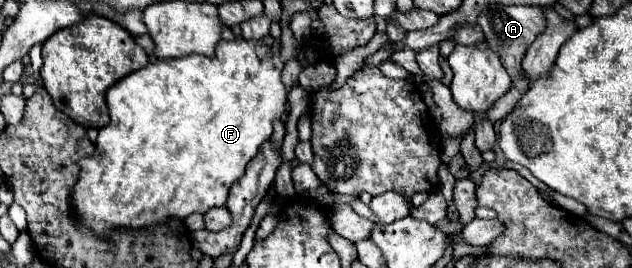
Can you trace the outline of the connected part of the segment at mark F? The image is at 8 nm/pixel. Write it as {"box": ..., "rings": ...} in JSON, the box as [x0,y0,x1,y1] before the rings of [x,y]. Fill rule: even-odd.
{"box":[72,34,288,236],"rings":[[[270,34],[264,40],[246,40],[244,36],[236,36],[234,40],[220,40],[216,44],[214,58],[210,56],[198,56],[190,54],[184,58],[172,58],[172,60],[156,60],[146,64],[144,68],[136,70],[134,74],[124,76],[106,92],[106,104],[110,112],[110,124],[100,128],[98,140],[96,140],[96,152],[90,158],[84,158],[80,162],[80,178],[78,184],[74,184],[72,190],[72,210],[86,226],[90,226],[96,234],[108,236],[114,228],[146,228],[156,222],[166,222],[170,216],[186,218],[194,212],[206,214],[214,206],[224,206],[228,200],[228,190],[234,182],[238,182],[246,170],[246,164],[258,154],[260,146],[270,140],[272,126],[276,120],[282,118],[282,114],[288,110],[288,90],[282,80],[282,40],[272,38]]]}

